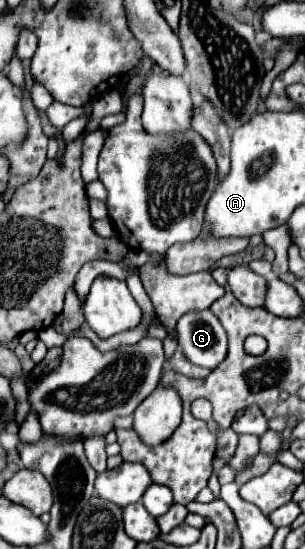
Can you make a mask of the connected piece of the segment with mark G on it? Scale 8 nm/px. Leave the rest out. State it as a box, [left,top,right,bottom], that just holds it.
[176,309,228,369]

